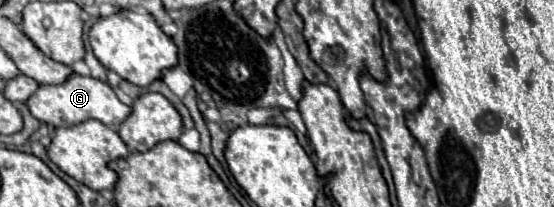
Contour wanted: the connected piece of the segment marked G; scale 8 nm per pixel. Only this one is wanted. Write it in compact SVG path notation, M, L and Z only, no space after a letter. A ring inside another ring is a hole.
M70 74L66 82L62 84L42 84L38 86L36 94L32 94L32 98L28 98L26 106L30 108L30 114L34 118L38 118L40 122L46 122L50 126L72 126L84 120L100 120L104 124L120 124L128 114L130 114L130 106L122 104L114 90L102 82L96 80L92 76L80 76L80 74Z

